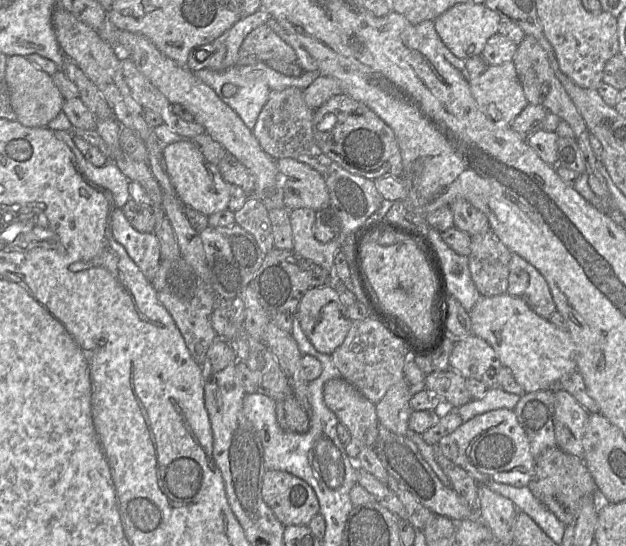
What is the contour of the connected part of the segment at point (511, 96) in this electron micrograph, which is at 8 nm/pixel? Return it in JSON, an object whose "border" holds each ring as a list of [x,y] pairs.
{"border":[[[513,60],[488,66],[469,84],[479,108],[496,123],[510,125],[529,104]]]}

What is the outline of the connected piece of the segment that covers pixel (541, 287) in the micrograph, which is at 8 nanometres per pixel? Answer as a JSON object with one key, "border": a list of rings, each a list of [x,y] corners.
{"border":[[[512,253],[509,262],[507,294],[521,298],[535,313],[547,320],[556,310],[556,305],[545,278],[534,266],[515,253]]]}

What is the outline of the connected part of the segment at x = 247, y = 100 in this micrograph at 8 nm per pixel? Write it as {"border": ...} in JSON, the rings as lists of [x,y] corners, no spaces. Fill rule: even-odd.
{"border":[[[263,62],[246,66],[234,65],[222,71],[205,68],[193,73],[202,82],[212,88],[217,96],[231,109],[233,109],[243,120],[245,125],[251,130],[253,130],[257,118],[262,108],[268,101],[272,91],[280,91],[288,87],[296,87],[304,90],[314,80],[321,76],[320,70],[304,71],[298,77],[286,76],[267,66],[266,63]],[[227,84],[231,84],[236,87],[236,93],[233,96],[226,97],[223,95],[223,87]]]}

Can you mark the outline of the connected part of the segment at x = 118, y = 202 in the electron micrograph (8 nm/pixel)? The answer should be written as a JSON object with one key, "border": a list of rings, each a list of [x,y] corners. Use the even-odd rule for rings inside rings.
{"border":[[[55,130],[53,134],[63,141],[74,154],[77,164],[85,176],[93,184],[110,192],[117,208],[122,209],[130,199],[128,190],[129,179],[120,171],[114,162],[108,162],[103,167],[95,167],[87,161],[74,143],[73,132]]]}

